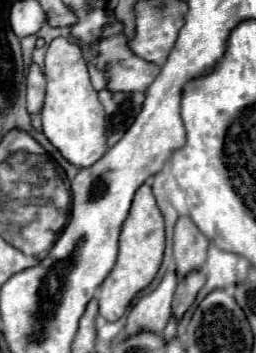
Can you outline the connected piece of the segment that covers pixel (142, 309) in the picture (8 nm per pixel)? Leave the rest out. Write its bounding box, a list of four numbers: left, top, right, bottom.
[125,269,177,335]

